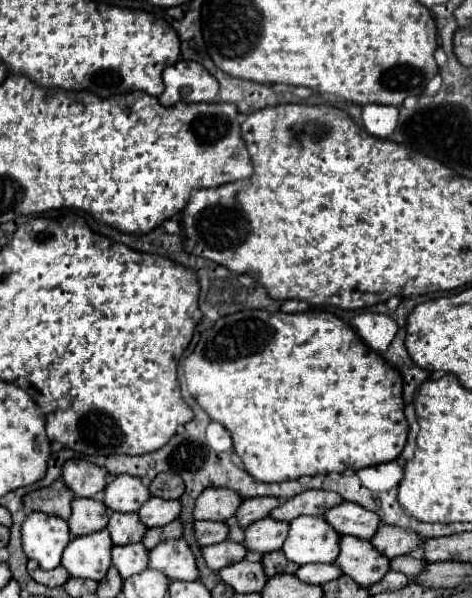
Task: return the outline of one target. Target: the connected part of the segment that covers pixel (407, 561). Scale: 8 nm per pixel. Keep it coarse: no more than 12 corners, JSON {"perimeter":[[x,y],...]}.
{"perimeter":[[404,555],[390,561],[394,571],[418,575],[426,565],[418,555]]}

